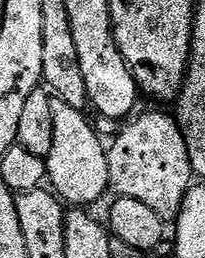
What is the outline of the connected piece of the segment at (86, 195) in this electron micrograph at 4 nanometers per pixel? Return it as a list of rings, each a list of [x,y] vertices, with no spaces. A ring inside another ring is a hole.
[[[53,101],[53,148],[45,159],[47,182],[64,203],[75,208],[91,208],[109,190],[108,147],[99,139],[87,116],[82,110],[69,108],[69,104]]]

